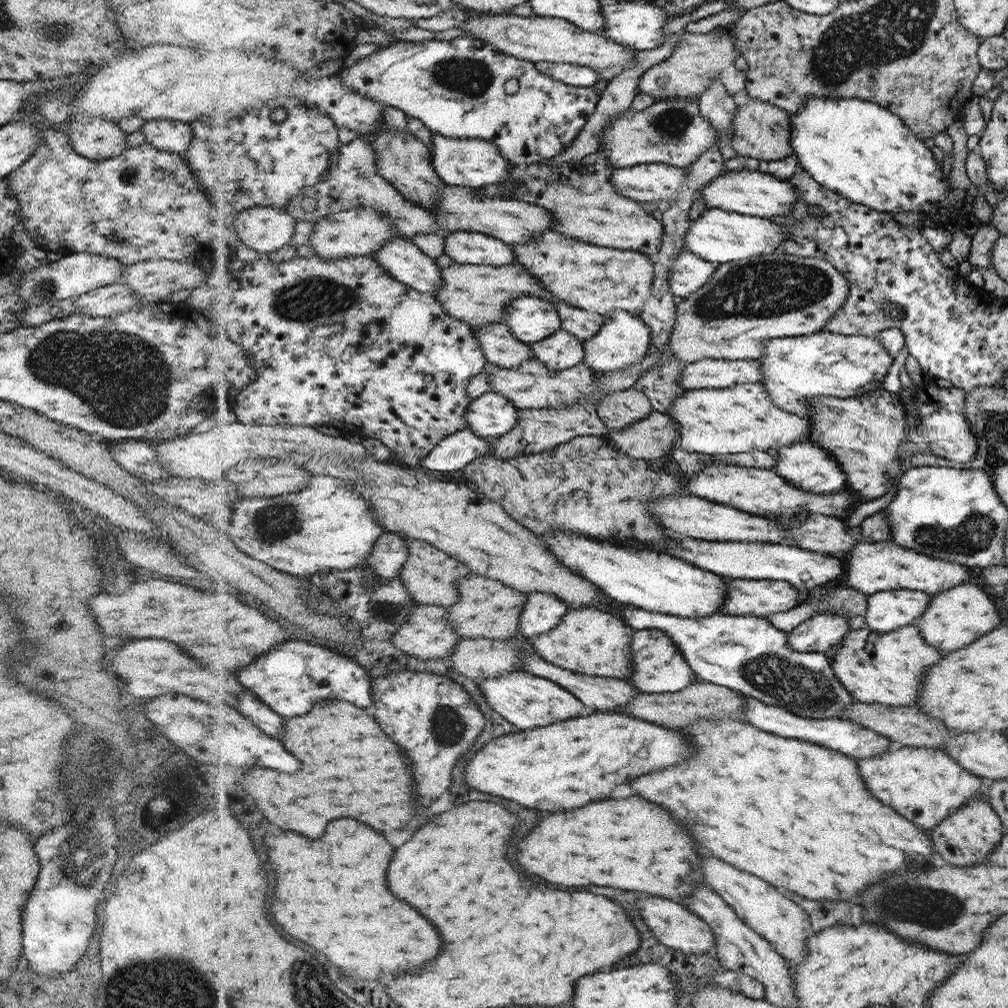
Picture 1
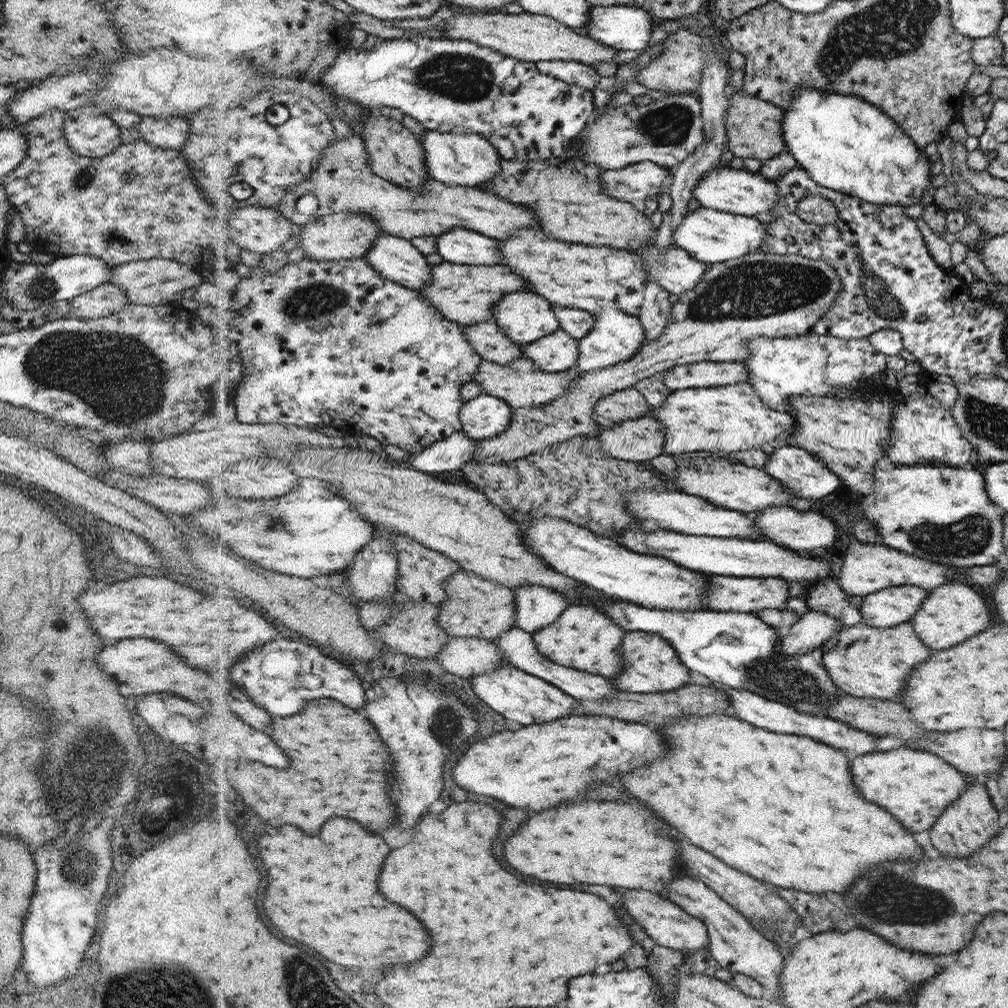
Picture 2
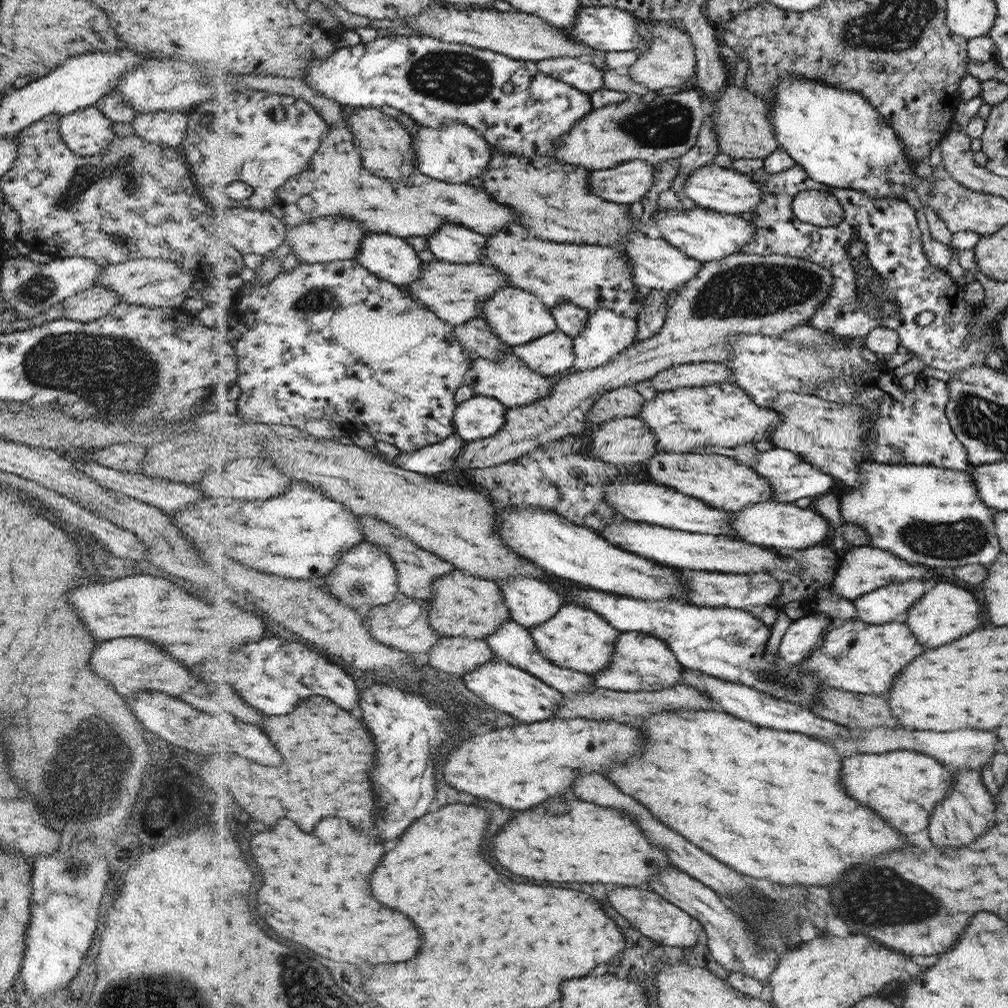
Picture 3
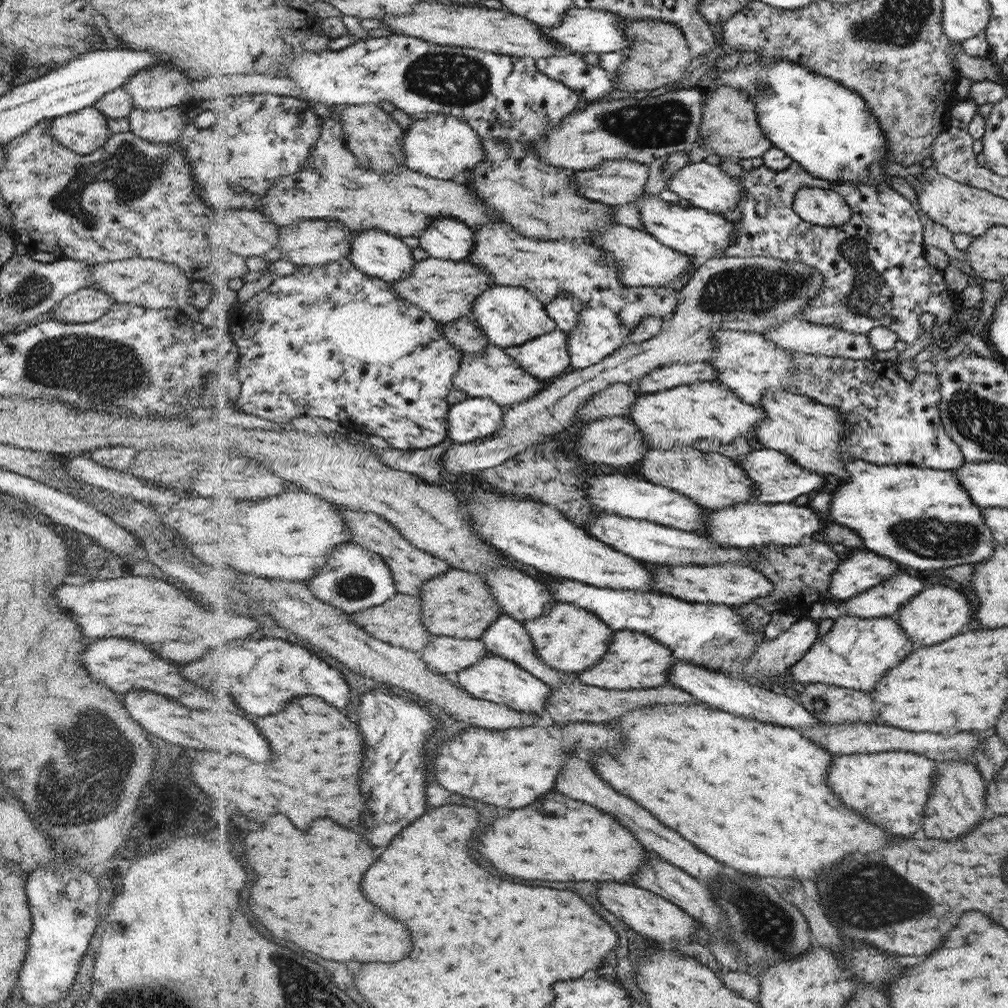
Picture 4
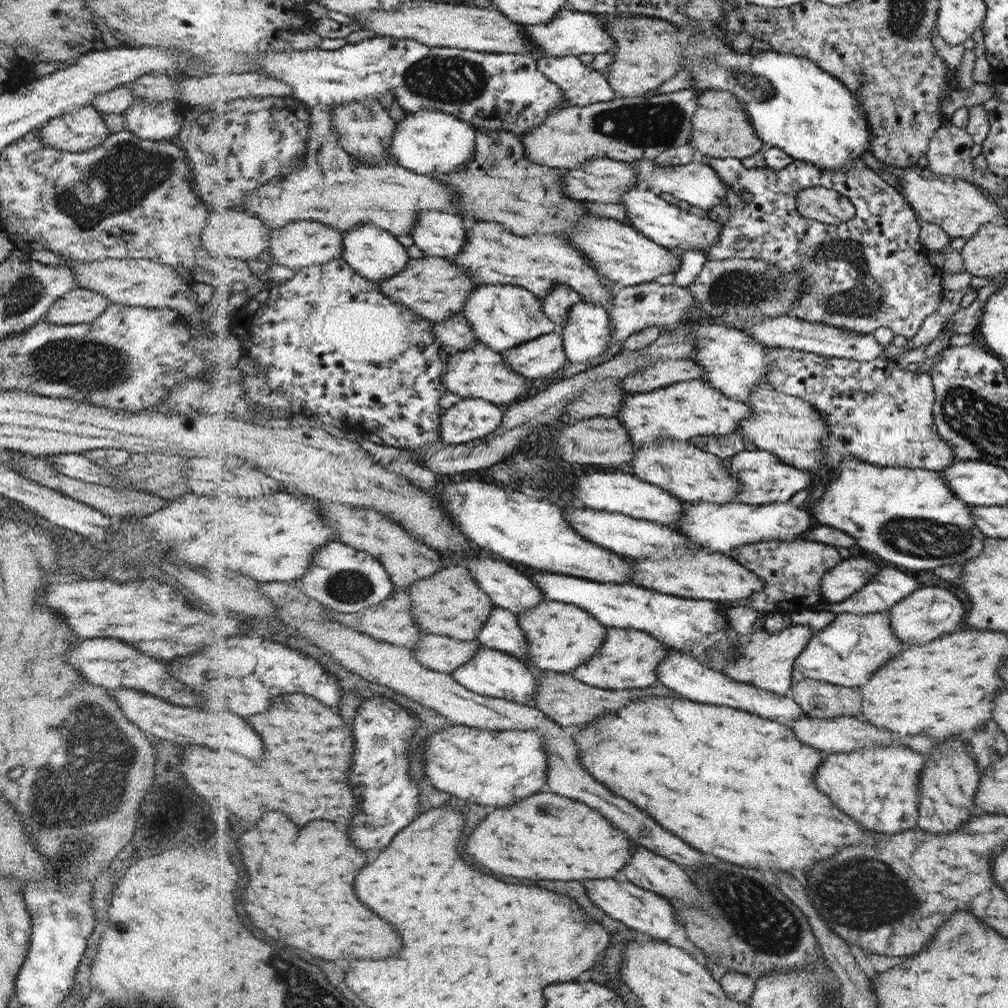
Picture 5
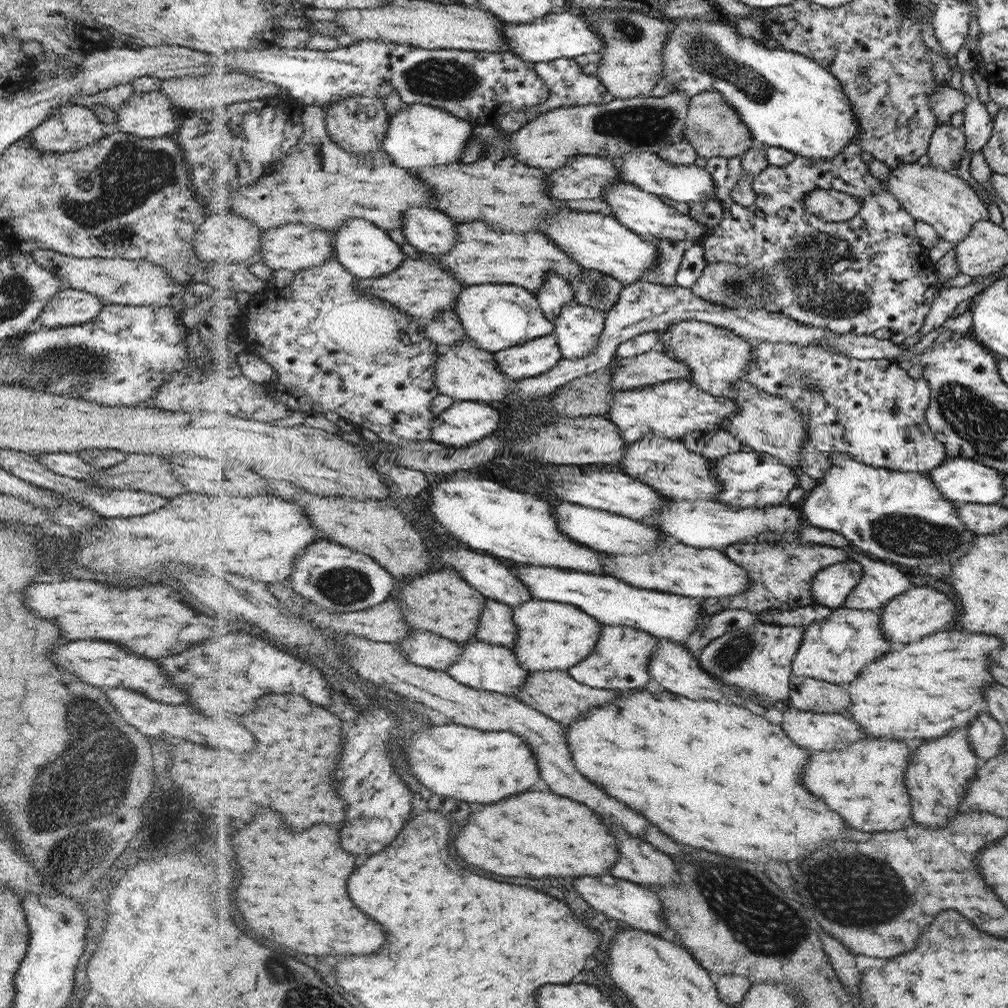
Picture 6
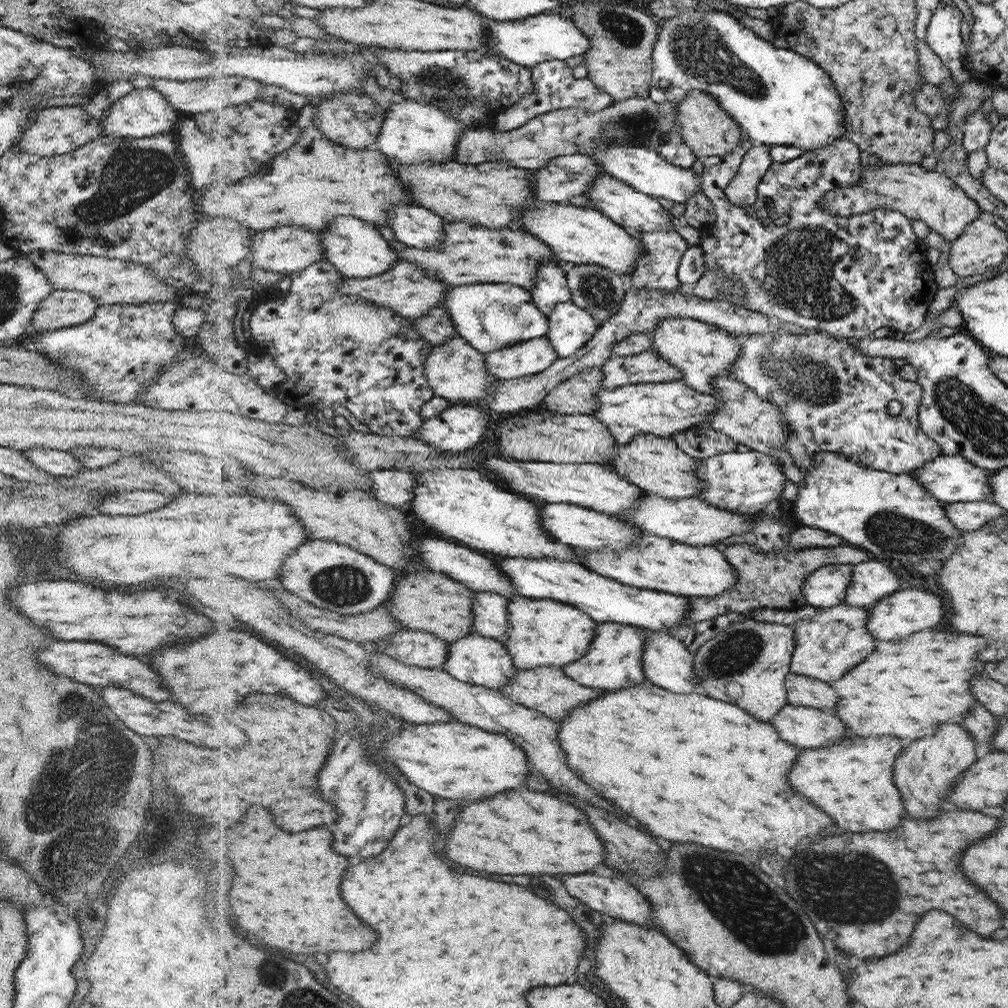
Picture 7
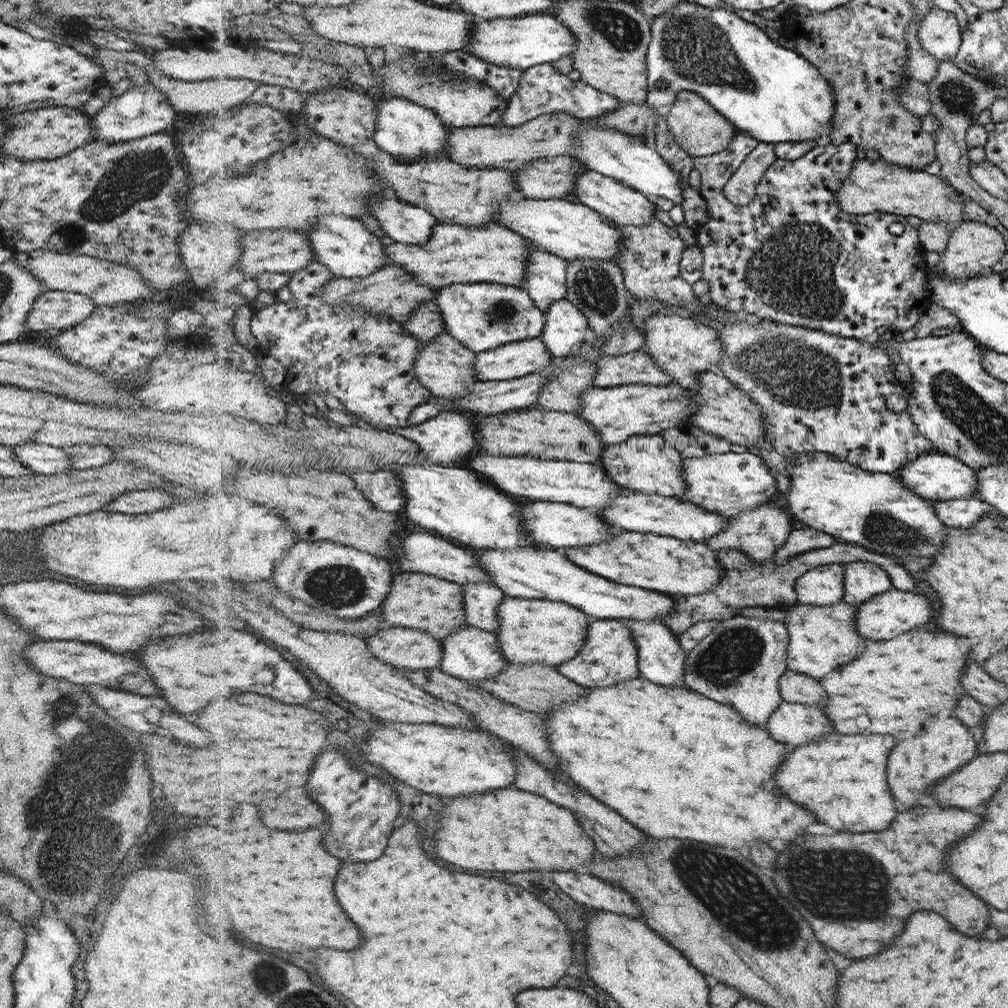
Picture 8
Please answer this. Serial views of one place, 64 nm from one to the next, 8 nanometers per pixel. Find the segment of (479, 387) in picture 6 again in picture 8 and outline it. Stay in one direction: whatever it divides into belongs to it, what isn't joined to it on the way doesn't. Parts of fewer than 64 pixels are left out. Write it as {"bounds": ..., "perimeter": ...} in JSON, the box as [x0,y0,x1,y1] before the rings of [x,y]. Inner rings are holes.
{"bounds":[416,332,480,400],"perimeter":[[[446,332],[421,350],[416,365],[417,376],[432,391],[434,398],[441,400],[458,398],[465,395],[465,390],[471,384],[480,381],[475,375],[475,358],[476,351],[470,350],[459,338]]]}

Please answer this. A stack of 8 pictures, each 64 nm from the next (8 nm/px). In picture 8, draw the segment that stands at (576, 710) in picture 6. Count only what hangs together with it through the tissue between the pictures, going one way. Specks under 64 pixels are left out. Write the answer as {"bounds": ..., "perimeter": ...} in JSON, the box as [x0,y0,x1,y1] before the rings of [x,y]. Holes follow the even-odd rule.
{"bounds":[476,663,587,716],"perimeter":[[[509,663],[501,674],[497,674],[490,680],[476,682],[476,685],[500,697],[503,701],[512,703],[514,706],[527,711],[539,713],[541,716],[546,712],[550,712],[556,704],[572,702],[572,700],[580,698],[582,694],[587,692],[587,690],[584,690],[585,687],[560,674],[557,667],[545,663]]]}

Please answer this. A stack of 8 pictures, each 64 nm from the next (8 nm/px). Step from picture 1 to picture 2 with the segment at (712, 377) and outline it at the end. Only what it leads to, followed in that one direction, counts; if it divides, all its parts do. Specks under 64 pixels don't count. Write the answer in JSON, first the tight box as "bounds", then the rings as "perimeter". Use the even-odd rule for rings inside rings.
{"bounds":[665,361,749,391],"perimeter":[[[702,361],[674,367],[666,375],[665,385],[673,391],[739,384],[749,378],[742,362]]]}

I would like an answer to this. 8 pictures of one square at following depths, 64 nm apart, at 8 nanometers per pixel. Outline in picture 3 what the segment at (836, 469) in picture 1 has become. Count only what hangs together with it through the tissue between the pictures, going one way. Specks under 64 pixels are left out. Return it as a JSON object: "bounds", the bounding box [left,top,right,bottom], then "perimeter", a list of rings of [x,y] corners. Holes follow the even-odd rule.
{"bounds":[752,448,839,503],"perimeter":[[[773,448],[767,452],[758,452],[757,463],[752,467],[762,475],[772,488],[773,500],[779,503],[792,503],[798,498],[809,496],[816,500],[825,494],[836,491],[839,481],[834,476],[821,471],[812,463],[800,458],[799,454],[790,450]]]}

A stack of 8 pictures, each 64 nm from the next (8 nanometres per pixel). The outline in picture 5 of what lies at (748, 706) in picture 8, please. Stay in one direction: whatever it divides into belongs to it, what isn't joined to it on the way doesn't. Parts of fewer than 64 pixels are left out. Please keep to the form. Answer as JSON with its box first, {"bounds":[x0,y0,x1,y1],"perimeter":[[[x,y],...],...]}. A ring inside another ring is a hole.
{"bounds":[702,625,814,696],"perimeter":[[[790,625],[775,633],[768,633],[764,628],[750,634],[732,633],[702,660],[711,669],[727,674],[738,682],[750,683],[780,696],[790,695],[794,683],[793,666],[814,633],[808,625]]]}

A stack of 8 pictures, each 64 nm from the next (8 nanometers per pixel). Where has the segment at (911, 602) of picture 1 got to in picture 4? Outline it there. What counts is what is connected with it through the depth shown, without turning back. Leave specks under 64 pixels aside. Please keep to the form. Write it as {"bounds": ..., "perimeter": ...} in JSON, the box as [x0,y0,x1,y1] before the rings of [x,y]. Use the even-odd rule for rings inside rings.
{"bounds":[808,572,926,619],"perimeter":[[[899,572],[898,574],[893,574],[889,580],[885,580],[878,586],[875,586],[875,588],[871,588],[862,594],[857,594],[855,597],[842,601],[842,603],[839,603],[838,605],[822,605],[821,603],[814,602],[813,607],[810,609],[810,616],[808,618],[838,619],[845,614],[856,616],[858,618],[882,618],[884,616],[893,617],[898,614],[899,609],[904,604],[907,604],[911,598],[916,597],[918,593],[923,592],[925,588],[926,586],[924,586],[920,579]]]}

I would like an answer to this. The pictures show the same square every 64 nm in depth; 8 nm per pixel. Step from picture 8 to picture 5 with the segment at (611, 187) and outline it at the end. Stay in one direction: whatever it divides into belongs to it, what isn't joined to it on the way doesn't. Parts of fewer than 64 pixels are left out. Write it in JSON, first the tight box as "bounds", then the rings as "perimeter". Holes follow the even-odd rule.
{"bounds":[618,186,722,252],"perimeter":[[[641,186],[627,190],[627,194],[618,202],[626,206],[630,220],[626,220],[634,230],[647,235],[648,238],[667,248],[681,248],[681,250],[699,250],[708,252],[722,233],[722,224],[714,222],[712,218],[703,213],[682,210],[678,205],[673,205],[658,195],[652,193],[648,188]]]}

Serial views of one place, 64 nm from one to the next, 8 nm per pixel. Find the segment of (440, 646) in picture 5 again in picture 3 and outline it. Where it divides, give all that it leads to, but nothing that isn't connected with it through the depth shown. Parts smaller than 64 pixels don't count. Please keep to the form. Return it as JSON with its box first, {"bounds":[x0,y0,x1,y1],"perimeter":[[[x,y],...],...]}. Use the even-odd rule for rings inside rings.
{"bounds":[429,636,496,677],"perimeter":[[[444,636],[429,655],[430,665],[443,672],[459,674],[462,677],[496,659],[485,639],[465,636]]]}

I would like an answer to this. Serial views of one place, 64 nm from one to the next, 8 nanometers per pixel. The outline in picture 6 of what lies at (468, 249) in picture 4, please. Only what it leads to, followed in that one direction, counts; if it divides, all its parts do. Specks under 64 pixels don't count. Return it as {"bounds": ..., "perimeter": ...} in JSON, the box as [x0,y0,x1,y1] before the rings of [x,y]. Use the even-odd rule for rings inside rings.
{"bounds":[402,208,459,255],"perimeter":[[[411,208],[405,214],[402,232],[407,234],[410,244],[430,255],[450,254],[459,244],[458,222],[452,215],[438,208]]]}

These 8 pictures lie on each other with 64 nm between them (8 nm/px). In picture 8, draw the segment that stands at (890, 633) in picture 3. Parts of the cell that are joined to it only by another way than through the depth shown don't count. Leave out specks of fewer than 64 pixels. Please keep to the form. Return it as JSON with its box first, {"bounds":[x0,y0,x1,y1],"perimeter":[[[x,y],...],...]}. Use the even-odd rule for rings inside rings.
{"bounds":[784,600,864,680],"perimeter":[[[842,600],[840,603],[832,606],[818,606],[817,604],[798,603],[788,608],[788,618],[784,621],[789,632],[789,645],[787,648],[787,668],[800,674],[812,676],[816,680],[828,676],[830,672],[838,670],[842,664],[852,662],[860,650],[864,648],[864,637],[857,631],[857,606],[846,603]]]}

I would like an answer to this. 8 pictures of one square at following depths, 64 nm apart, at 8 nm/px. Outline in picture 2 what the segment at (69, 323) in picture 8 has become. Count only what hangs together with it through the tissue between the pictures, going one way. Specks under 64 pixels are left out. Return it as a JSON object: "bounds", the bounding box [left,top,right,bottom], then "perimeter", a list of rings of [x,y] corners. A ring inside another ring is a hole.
{"bounds":[69,282,129,319],"perimeter":[[[110,282],[75,296],[69,301],[72,316],[81,319],[110,316],[120,312],[129,303],[127,292]]]}

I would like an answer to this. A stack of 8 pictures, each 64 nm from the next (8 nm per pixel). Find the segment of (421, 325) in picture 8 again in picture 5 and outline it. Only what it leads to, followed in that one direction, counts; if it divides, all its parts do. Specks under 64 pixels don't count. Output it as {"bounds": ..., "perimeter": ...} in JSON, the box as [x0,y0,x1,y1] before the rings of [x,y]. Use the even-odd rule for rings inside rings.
{"bounds":[435,312,478,351],"perimeter":[[[463,312],[447,318],[444,322],[436,322],[435,333],[453,351],[470,348],[478,341]]]}

